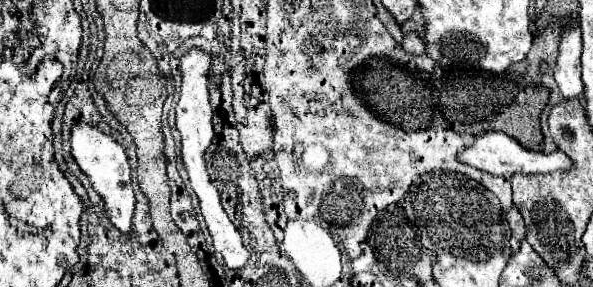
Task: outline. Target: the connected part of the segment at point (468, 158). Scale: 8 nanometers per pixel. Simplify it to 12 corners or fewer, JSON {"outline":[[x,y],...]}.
{"outline":[[509,135],[475,137],[457,159],[491,175],[571,169],[561,151],[529,151]]}

